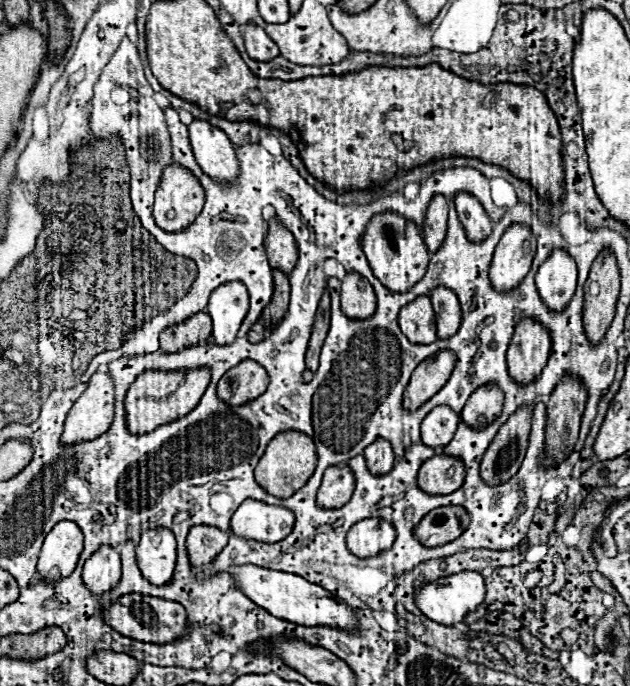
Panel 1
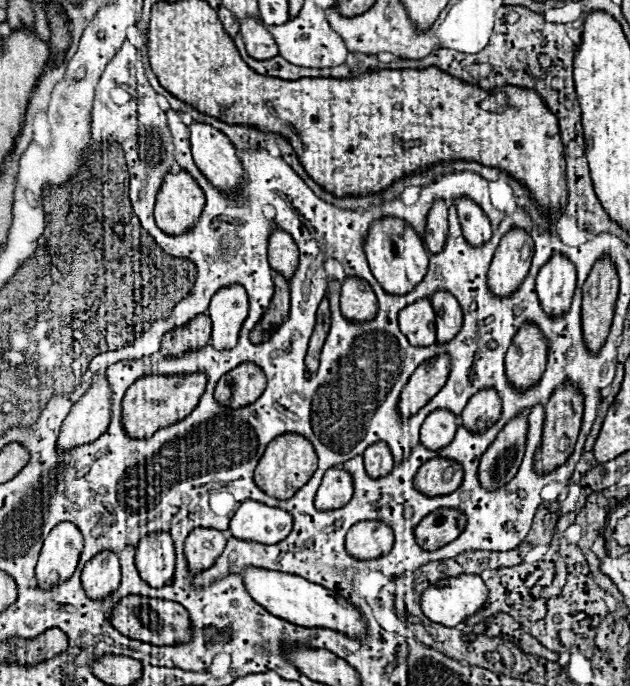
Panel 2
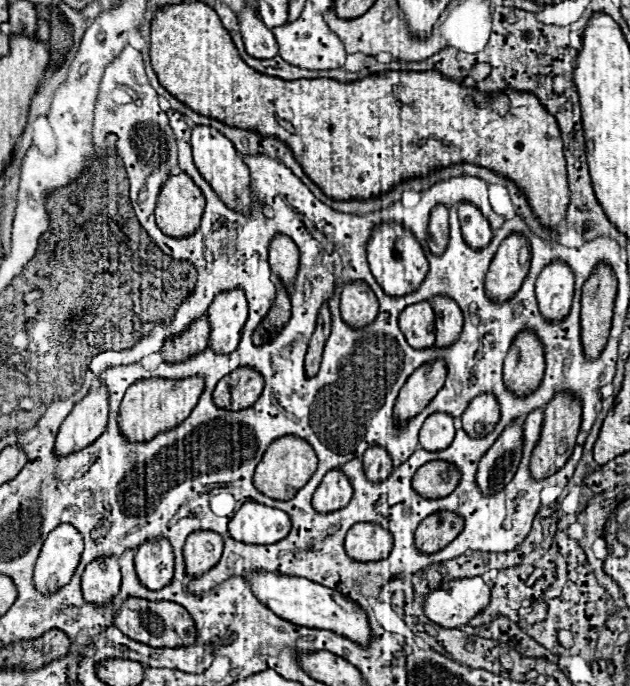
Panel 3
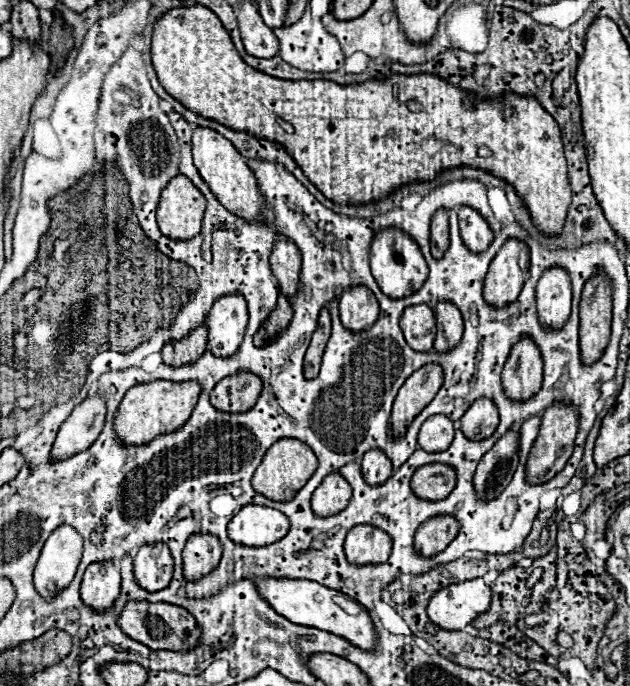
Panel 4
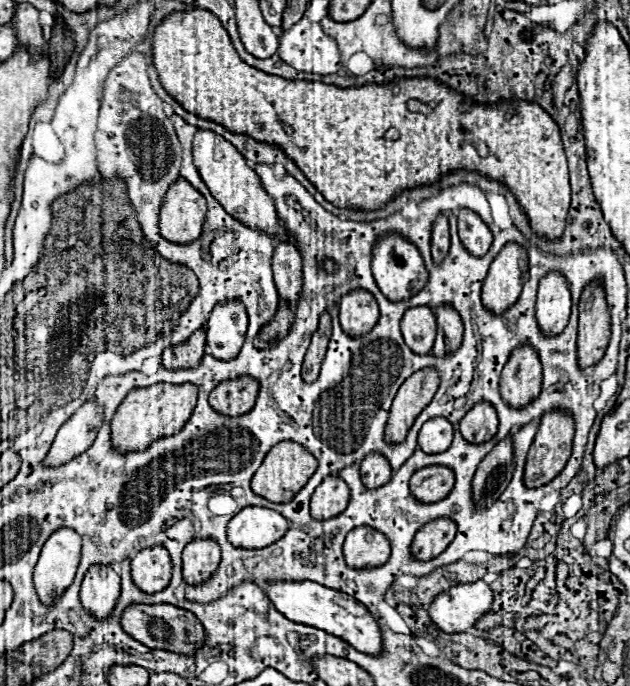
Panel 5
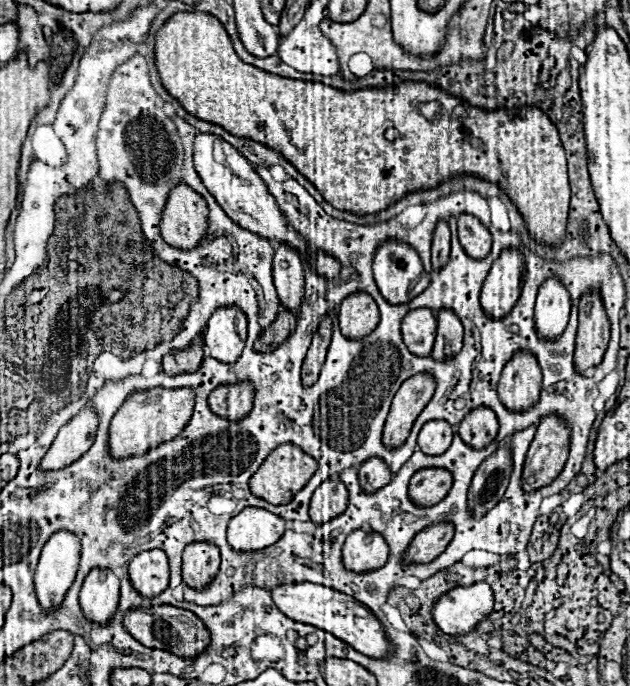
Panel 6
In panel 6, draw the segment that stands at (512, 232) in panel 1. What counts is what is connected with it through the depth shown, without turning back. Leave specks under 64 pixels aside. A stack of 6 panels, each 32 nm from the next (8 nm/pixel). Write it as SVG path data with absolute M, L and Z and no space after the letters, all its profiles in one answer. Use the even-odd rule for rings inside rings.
M506 248L500 252L484 280L480 304L488 316L506 316L520 298L526 262L520 248Z

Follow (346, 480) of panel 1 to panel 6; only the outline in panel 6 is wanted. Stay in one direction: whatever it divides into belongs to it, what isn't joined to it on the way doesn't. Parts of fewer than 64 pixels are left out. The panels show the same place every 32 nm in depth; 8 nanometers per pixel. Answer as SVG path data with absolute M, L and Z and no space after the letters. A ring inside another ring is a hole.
M324 480L312 494L310 502L310 518L316 524L324 520L332 520L332 516L340 516L348 506L348 488L342 480Z

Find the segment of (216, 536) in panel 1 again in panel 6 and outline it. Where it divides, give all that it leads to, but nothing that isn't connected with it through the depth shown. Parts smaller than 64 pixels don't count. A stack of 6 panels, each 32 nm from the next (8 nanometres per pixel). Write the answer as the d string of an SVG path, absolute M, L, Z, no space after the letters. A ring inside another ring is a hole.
M192 542L184 548L182 554L182 578L186 586L204 588L218 572L220 566L220 550L210 542Z

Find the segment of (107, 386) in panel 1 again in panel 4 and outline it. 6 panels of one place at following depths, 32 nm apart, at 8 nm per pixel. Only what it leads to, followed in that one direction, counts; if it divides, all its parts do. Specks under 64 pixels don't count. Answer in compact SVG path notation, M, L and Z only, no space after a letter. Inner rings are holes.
M90 394L74 412L64 420L52 446L54 460L66 460L76 452L82 452L100 436L106 422L106 402L100 394Z

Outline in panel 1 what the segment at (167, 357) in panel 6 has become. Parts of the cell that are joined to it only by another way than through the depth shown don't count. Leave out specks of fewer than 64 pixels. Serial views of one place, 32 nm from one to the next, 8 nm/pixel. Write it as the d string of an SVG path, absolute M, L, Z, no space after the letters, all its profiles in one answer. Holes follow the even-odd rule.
M196 312L188 316L180 324L172 324L170 328L162 330L160 334L160 350L162 352L176 352L186 348L188 344L196 344L206 340L212 332L212 320L206 312Z

